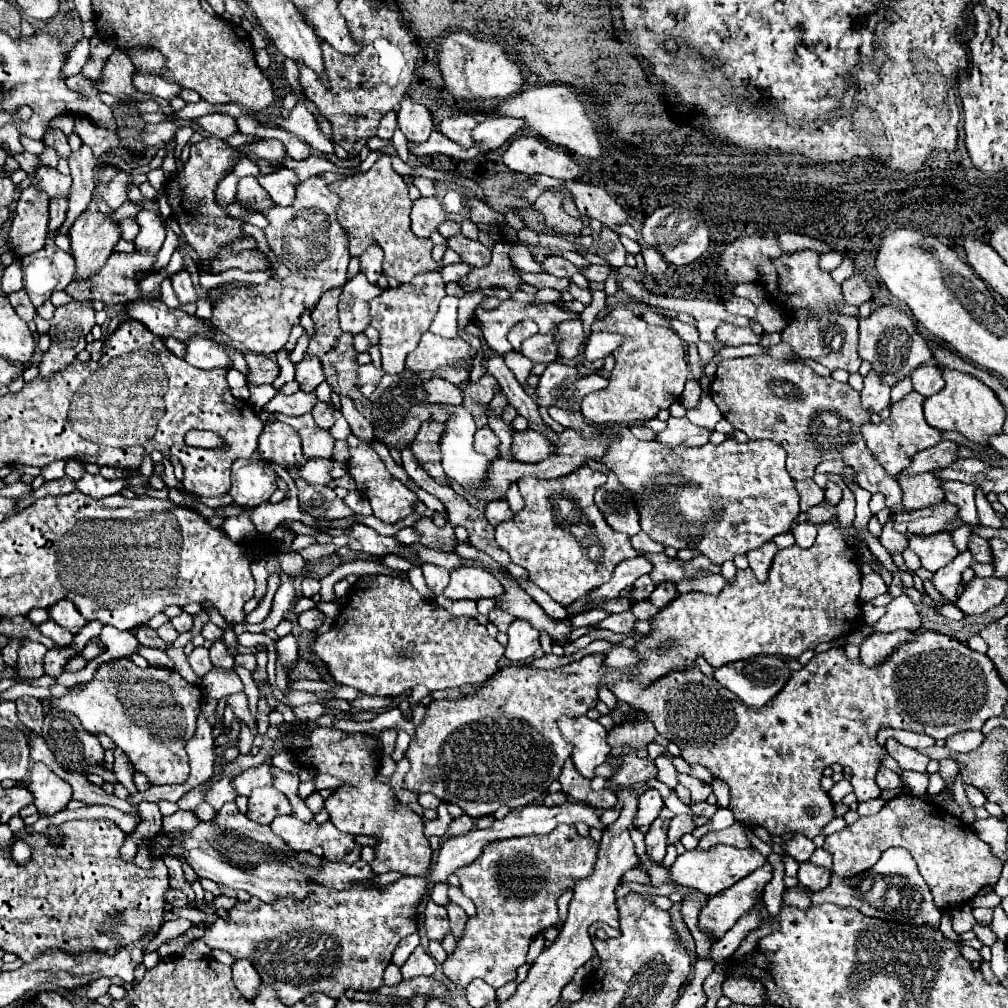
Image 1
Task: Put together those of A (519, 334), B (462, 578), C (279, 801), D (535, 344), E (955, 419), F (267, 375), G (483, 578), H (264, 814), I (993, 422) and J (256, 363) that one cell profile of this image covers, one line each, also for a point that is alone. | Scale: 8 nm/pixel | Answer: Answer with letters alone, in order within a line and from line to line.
A
B G
C H
D
E I
F J

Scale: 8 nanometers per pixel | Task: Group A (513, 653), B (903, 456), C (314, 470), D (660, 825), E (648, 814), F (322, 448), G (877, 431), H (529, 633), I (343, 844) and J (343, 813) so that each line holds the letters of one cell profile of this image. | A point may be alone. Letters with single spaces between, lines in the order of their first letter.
A H
B G
C
D
E
F
I
J

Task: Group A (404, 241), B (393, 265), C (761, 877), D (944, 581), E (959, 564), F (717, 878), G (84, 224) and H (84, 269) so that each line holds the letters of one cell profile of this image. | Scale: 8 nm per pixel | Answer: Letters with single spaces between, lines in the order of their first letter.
A B
C
D E
F
G H

